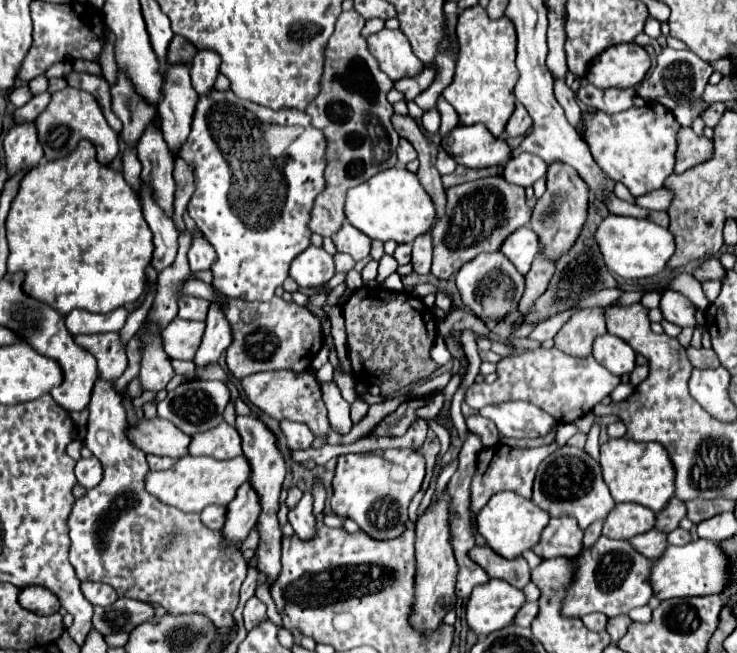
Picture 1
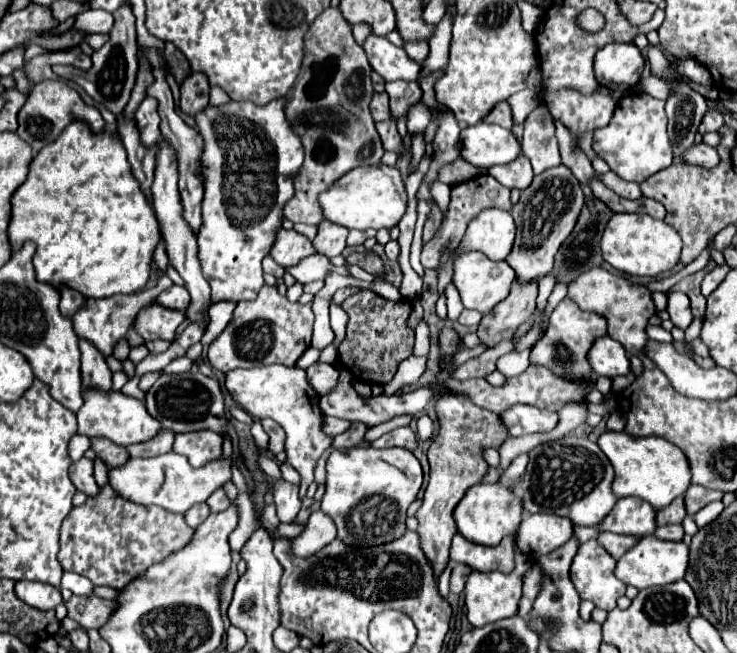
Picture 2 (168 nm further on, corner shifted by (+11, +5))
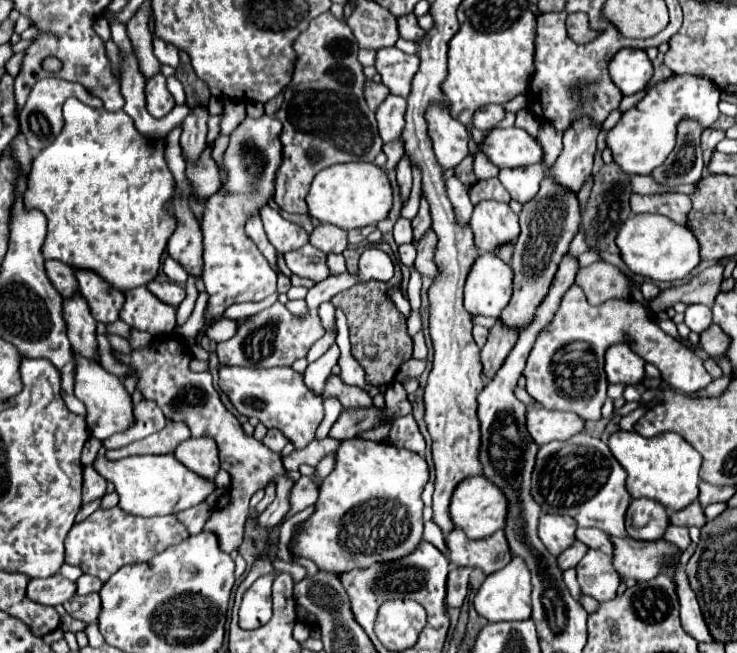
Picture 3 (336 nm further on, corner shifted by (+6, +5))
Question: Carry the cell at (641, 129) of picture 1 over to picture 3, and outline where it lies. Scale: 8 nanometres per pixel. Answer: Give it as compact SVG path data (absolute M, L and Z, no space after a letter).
M684 73L672 75L646 91L636 107L628 109L622 119L606 137L606 145L612 149L614 161L630 175L650 175L660 167L676 145L676 129L684 119L696 121L710 129L720 119L720 91L708 79Z

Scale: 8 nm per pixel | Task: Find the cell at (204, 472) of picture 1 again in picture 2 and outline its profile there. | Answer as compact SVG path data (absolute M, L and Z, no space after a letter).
M165 453L151 459L129 459L123 467L117 467L109 473L109 483L113 489L127 497L137 505L157 505L171 513L185 513L195 503L203 503L209 495L221 489L231 479L231 459L219 457L205 467L193 469L185 455L179 453Z

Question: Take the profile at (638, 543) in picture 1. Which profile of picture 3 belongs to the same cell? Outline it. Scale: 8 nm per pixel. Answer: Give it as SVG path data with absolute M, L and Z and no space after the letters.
M578 529L576 539L586 543L586 547L598 549L598 551L602 551L606 555L612 555L612 551L614 551L612 541L608 539L608 535L604 531L598 531L598 529Z

